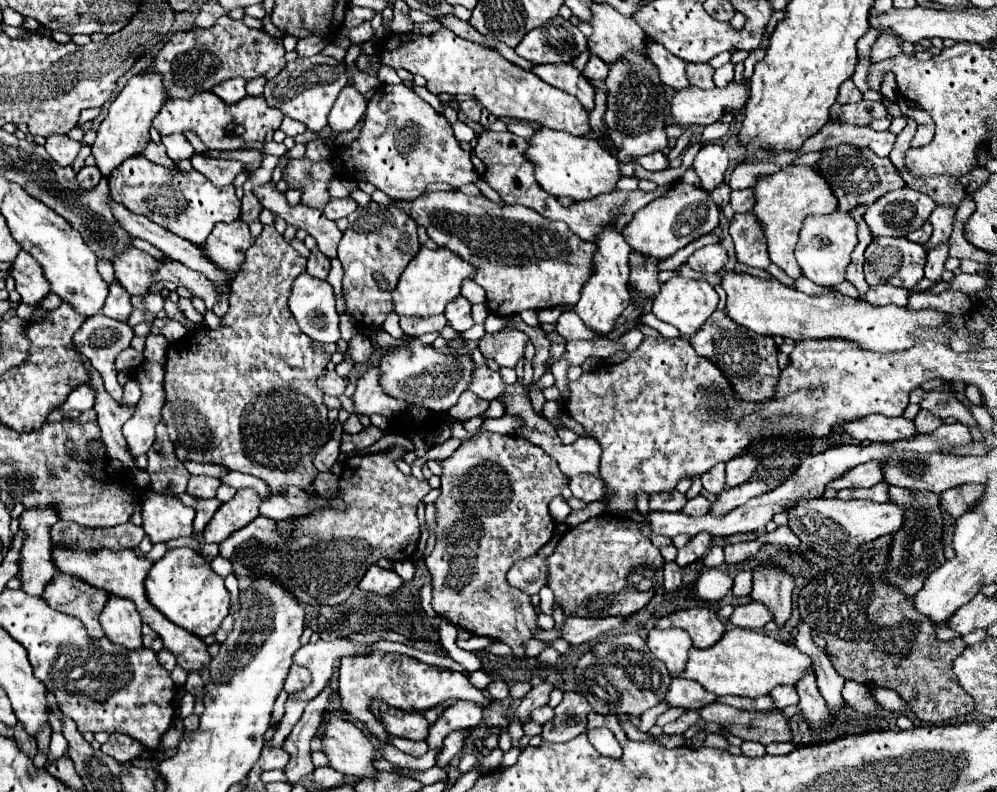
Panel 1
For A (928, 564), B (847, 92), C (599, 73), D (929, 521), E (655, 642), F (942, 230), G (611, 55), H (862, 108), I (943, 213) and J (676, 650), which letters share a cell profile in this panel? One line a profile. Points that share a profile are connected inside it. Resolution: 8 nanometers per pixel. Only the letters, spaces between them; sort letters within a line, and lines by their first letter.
A D
B
C
E J
F I
G
H

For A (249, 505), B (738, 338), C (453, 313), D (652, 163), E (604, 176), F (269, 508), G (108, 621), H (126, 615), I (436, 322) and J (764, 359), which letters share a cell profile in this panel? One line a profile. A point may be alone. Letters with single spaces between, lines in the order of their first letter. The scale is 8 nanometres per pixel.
A
B J
C
D
E
F
G H
I

